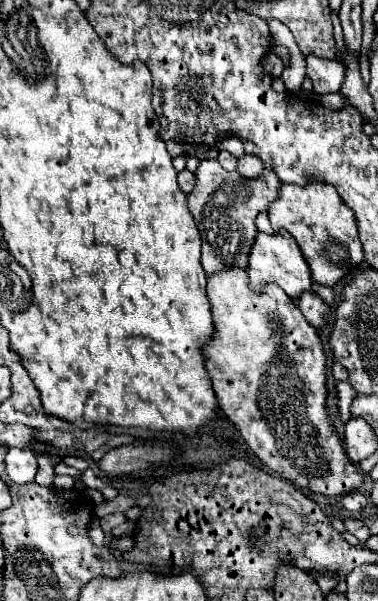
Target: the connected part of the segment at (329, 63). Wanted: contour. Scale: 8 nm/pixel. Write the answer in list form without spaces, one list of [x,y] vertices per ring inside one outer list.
[[[307,55],[307,77],[313,81],[317,95],[337,93],[343,85],[343,63],[339,59],[319,59]]]

